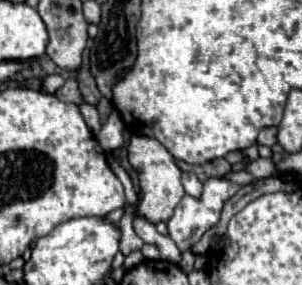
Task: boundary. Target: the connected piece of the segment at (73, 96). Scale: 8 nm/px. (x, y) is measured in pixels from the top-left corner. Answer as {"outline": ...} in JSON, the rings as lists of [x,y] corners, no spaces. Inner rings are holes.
{"outline":[[[75,78],[68,79],[56,93],[56,97],[66,103],[81,105],[81,93]]]}

